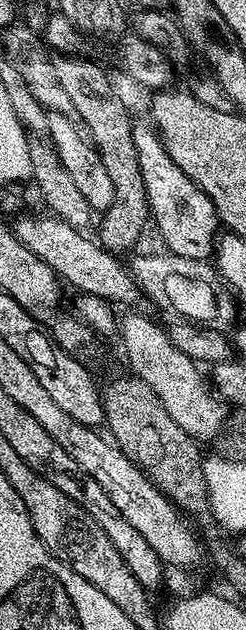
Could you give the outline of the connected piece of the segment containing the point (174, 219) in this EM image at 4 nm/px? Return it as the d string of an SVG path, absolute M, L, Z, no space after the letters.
M136 122L132 128L151 219L154 226L156 222L156 228L160 231L165 246L168 247L165 249L171 255L181 256L187 260L208 260L215 253L218 233L222 228L214 202L171 160L156 128L151 123Z

